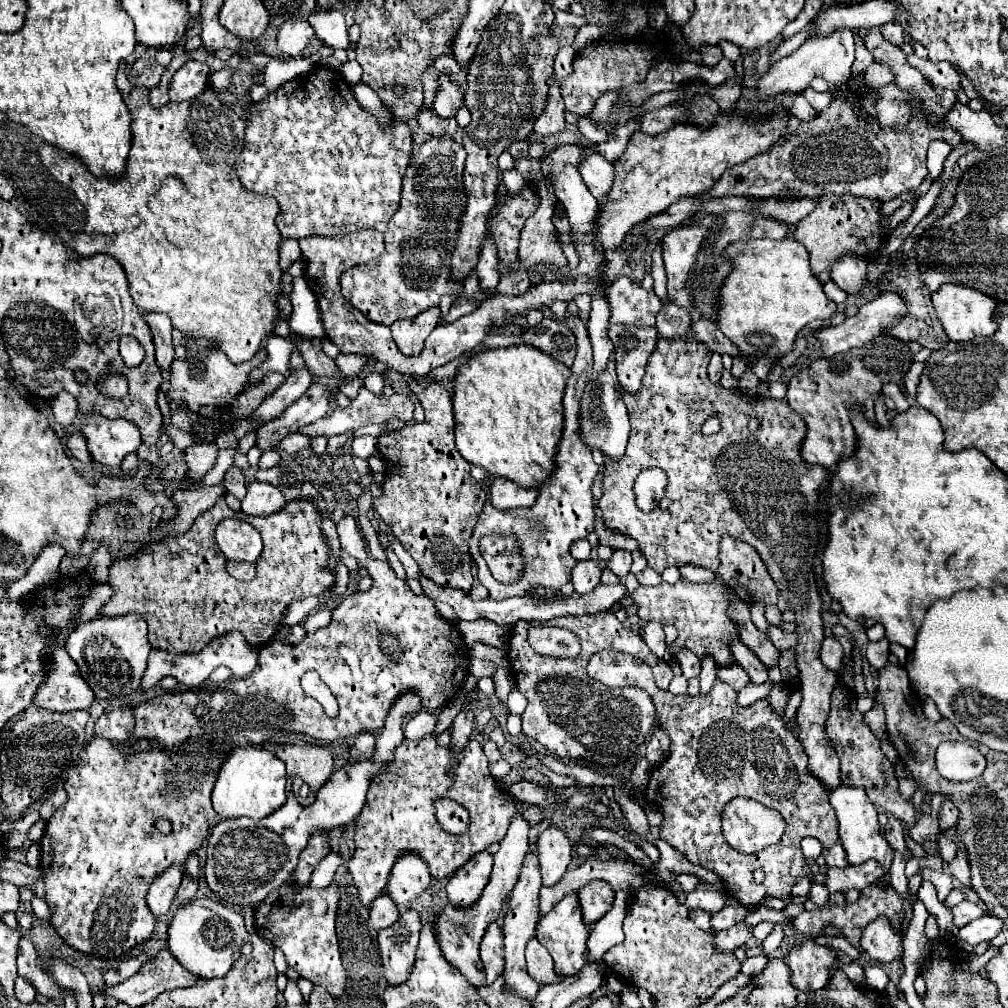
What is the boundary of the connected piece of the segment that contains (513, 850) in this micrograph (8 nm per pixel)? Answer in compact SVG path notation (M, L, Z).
M515 815L513 823L509 825L509 831L505 835L505 839L499 843L499 851L495 853L495 865L493 865L493 875L491 881L485 887L483 897L467 911L459 911L453 905L445 905L441 909L441 919L437 923L437 931L441 931L441 949L445 951L445 959L449 959L449 963L461 971L461 975L473 985L473 987L485 987L485 975L483 975L483 963L479 959L479 943L483 939L483 933L487 929L489 923L493 923L503 907L503 901L507 899L507 895L511 893L511 889L517 883L517 875L521 871L525 853L529 851L529 843L527 843L527 835L529 835L529 825L525 823L525 819L521 819L521 815Z

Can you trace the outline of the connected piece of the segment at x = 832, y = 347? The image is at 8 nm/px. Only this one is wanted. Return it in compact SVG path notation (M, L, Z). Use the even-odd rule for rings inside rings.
M897 293L879 295L877 299L865 303L857 315L847 317L841 325L831 325L831 327L815 333L815 337L819 339L819 345L821 345L821 357L833 357L835 353L847 353L853 347L863 347L873 337L881 335L881 331L887 327L887 323L893 323L893 321L901 319L903 315L907 315L907 307L905 307L905 301Z

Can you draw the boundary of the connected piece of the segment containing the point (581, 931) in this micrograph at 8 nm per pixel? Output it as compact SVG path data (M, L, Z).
M569 893L567 897L563 897L547 915L543 915L543 919L539 919L539 925L537 925L537 939L551 953L557 973L561 975L575 975L587 963L587 957L585 957L587 937L589 937L589 929L581 919L577 893Z

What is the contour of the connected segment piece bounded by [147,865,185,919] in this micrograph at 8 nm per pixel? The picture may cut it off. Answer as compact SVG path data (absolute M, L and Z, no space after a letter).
M185 865L181 867L169 867L169 871L165 871L163 875L159 875L147 893L147 907L153 913L155 919L159 919L161 915L167 915L171 909L171 901L181 885L181 871L185 871Z

